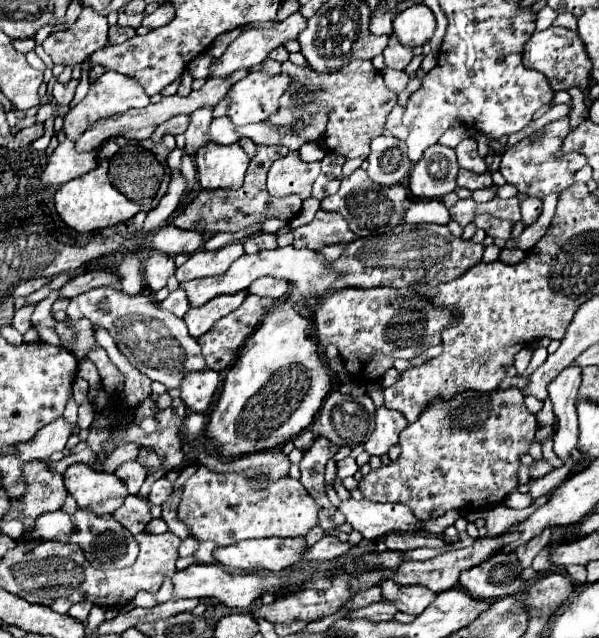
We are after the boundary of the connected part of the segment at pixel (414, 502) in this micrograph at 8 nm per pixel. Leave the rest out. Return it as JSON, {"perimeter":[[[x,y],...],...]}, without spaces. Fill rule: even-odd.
{"perimeter":[[[509,387],[509,389],[493,389],[493,391],[485,391],[485,393],[477,393],[473,389],[469,391],[463,391],[463,393],[457,393],[453,395],[451,399],[443,399],[443,397],[435,397],[433,401],[429,401],[429,405],[425,405],[425,409],[421,411],[419,419],[415,423],[409,423],[401,435],[399,435],[399,447],[401,447],[401,453],[397,457],[397,461],[389,461],[387,465],[383,463],[379,469],[371,469],[369,475],[363,475],[357,489],[363,493],[365,499],[369,501],[377,501],[377,503],[405,503],[413,509],[413,515],[417,519],[431,519],[431,517],[439,517],[439,515],[445,515],[449,509],[457,509],[457,511],[477,511],[477,509],[485,509],[485,507],[493,507],[493,505],[499,505],[507,493],[515,491],[517,489],[517,469],[519,469],[519,457],[523,453],[529,451],[529,445],[535,437],[535,431],[537,431],[537,421],[535,421],[535,415],[529,413],[523,405],[523,393],[517,389],[517,387]]]}

